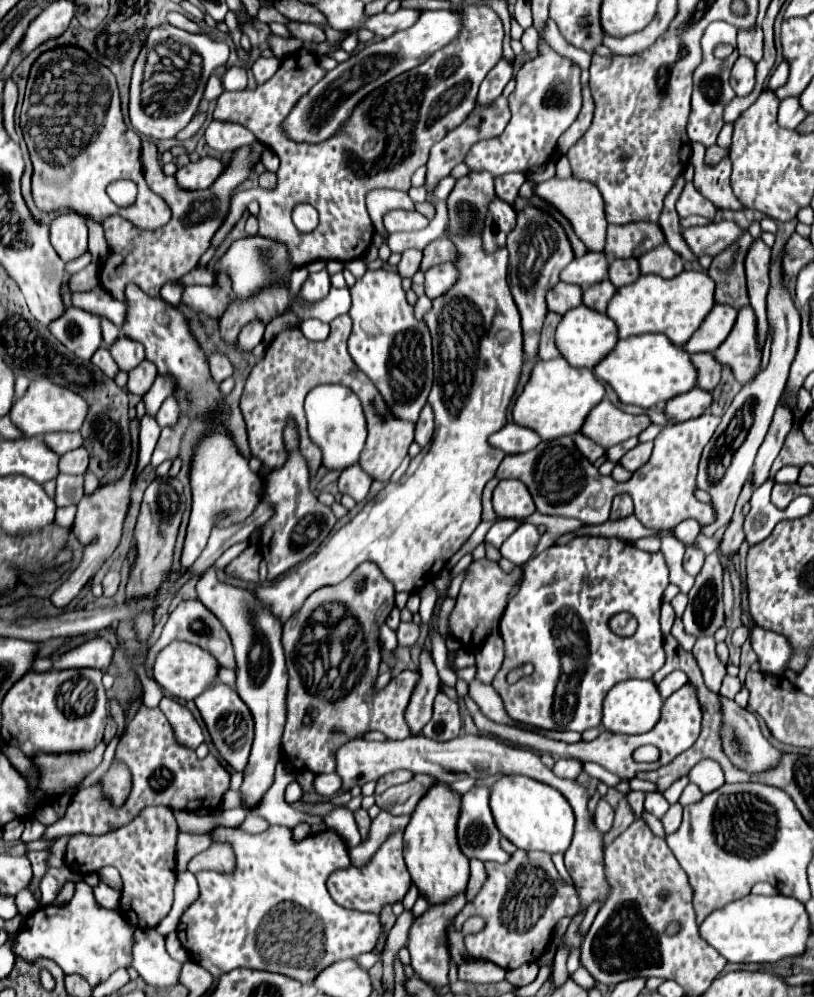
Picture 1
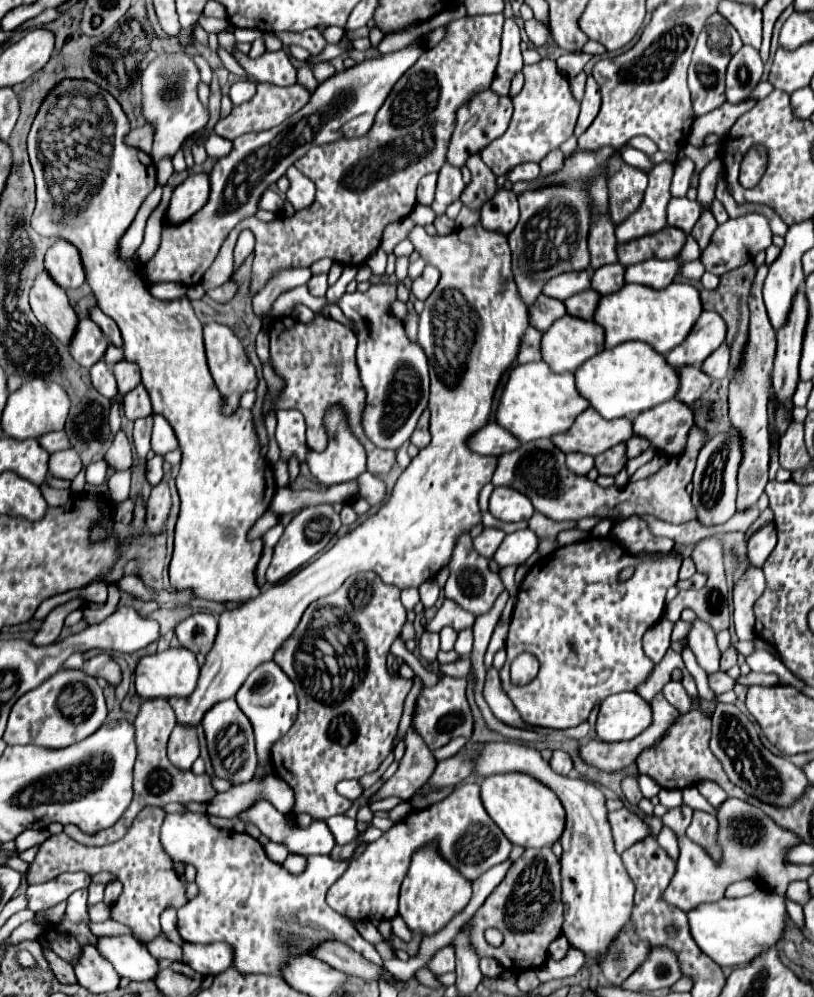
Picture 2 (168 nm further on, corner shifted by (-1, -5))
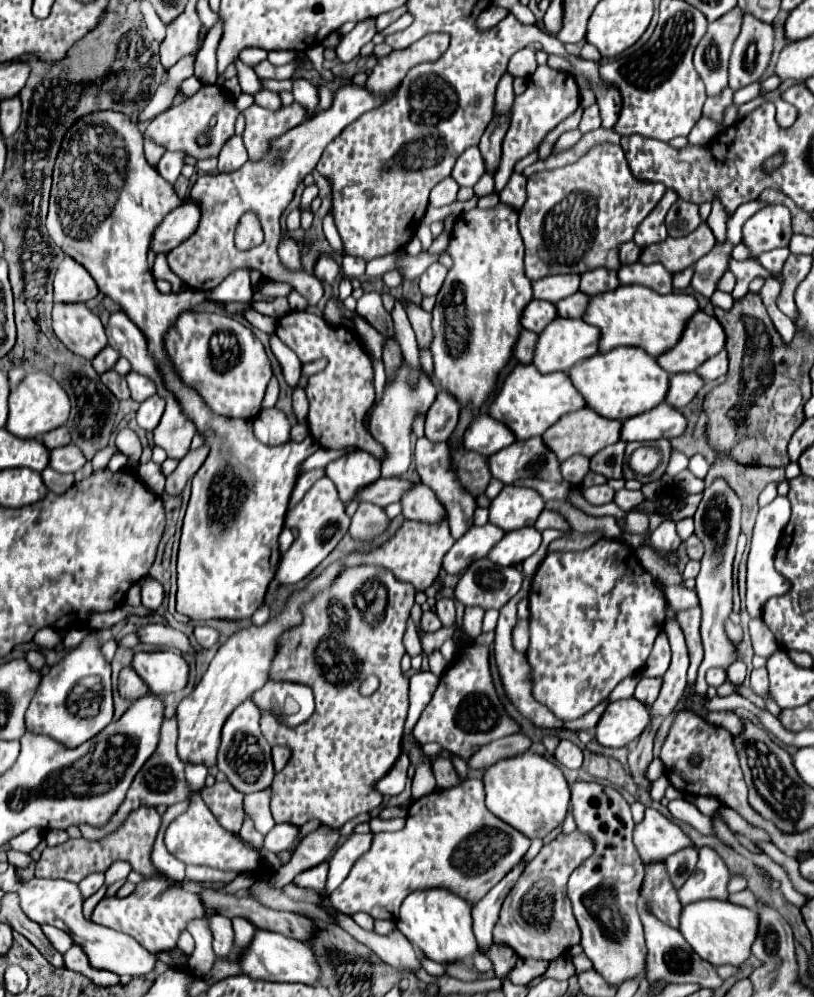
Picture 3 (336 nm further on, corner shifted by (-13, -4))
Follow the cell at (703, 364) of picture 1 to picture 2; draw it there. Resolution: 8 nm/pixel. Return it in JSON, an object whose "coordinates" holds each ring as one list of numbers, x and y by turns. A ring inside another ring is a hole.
{"coordinates":[[681,367,679,373,681,373,681,389,677,399,687,405,695,403,701,397,703,389,707,389,713,383,709,375,705,375,699,367]]}

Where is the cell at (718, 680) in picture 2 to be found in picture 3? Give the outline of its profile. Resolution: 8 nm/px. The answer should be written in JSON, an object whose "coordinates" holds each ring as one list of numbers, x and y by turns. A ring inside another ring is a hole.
{"coordinates":[[711,668,707,674,705,674,705,680,709,686,721,686,725,682,725,670,723,668]]}

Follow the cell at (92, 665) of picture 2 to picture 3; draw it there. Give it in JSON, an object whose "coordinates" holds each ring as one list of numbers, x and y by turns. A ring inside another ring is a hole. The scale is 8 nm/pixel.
{"coordinates":[[125,666,119,674,119,694,125,700,139,700,141,696,149,694,149,688,131,666]]}

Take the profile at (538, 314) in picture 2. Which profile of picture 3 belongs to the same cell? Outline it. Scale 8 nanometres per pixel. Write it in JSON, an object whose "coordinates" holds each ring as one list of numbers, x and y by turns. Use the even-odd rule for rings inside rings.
{"coordinates":[[531,300,529,306,525,306,523,316,521,316,521,326,525,330,533,330,533,332,541,332,551,320,555,320,557,312,555,306,551,302,545,300]]}

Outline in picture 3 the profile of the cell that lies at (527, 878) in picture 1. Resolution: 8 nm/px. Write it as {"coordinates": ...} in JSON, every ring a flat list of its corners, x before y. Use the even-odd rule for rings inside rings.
{"coordinates":[[559,834,555,840,545,844,541,852,527,864,525,874,521,874,505,898,493,930,493,942,511,946,519,958,547,962,553,962,571,946,579,944,581,934,567,898,567,878,585,858,589,858,589,854,593,854,593,838,587,834]]}

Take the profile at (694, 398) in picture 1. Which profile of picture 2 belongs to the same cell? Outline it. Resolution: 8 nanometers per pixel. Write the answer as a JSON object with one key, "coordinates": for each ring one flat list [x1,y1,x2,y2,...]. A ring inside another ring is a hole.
{"coordinates":[[669,399,649,411,635,417,635,435,647,437,661,453,679,453,685,445,685,437,695,423,693,407,681,403,679,399]]}

